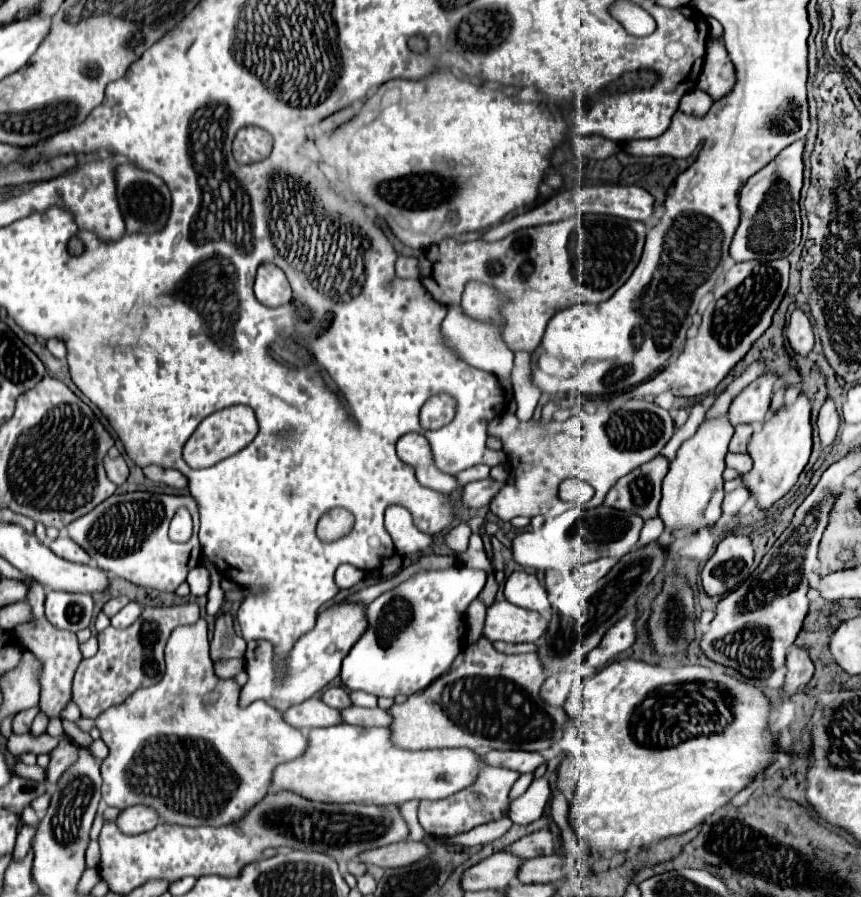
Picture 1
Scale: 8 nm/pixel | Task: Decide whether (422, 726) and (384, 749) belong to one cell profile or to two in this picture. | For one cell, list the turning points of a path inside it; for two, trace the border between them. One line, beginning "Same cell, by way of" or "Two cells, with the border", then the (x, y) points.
Two cells, with the border (388, 727), (388, 730), (390, 731), (392, 744), (395, 744), (398, 748), (403, 748), (404, 750), (418, 751), (434, 748), (461, 748), (481, 752)

